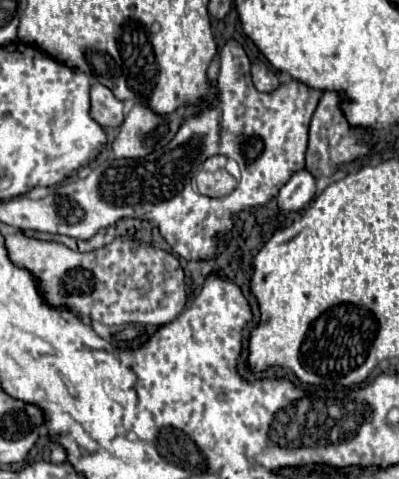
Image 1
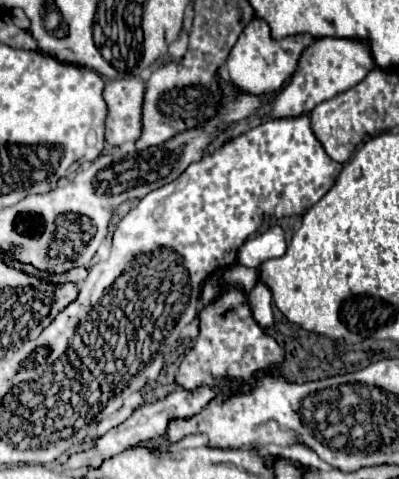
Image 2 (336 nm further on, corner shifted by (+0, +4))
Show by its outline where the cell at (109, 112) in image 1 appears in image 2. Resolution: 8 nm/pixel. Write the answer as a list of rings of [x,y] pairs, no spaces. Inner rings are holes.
[[[140,78],[106,82],[104,88],[104,102],[108,106],[106,142],[110,146],[134,142],[140,136],[142,98],[144,98],[144,82]]]

